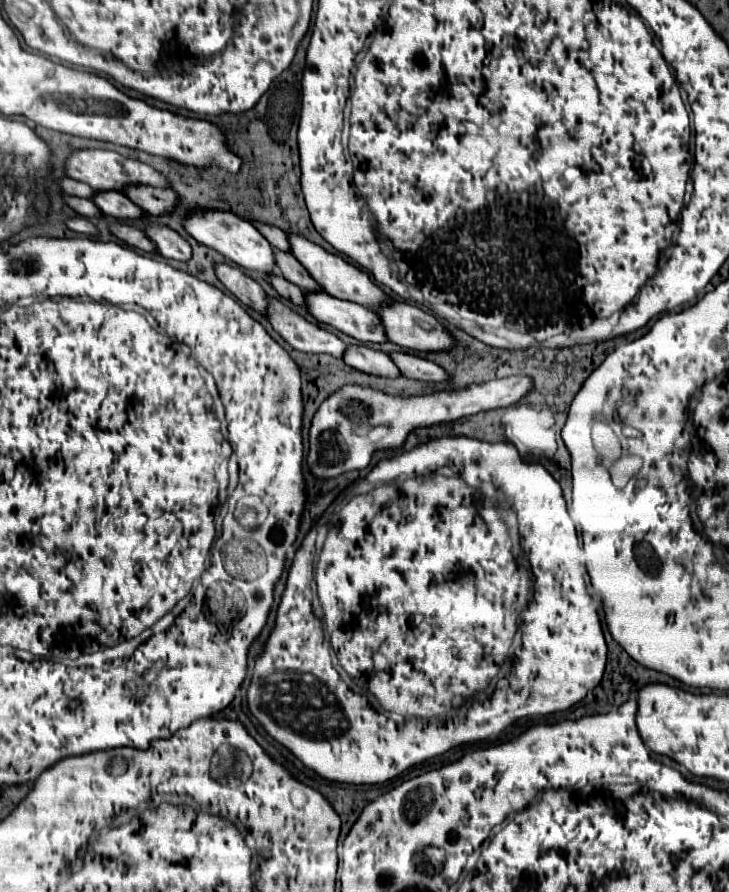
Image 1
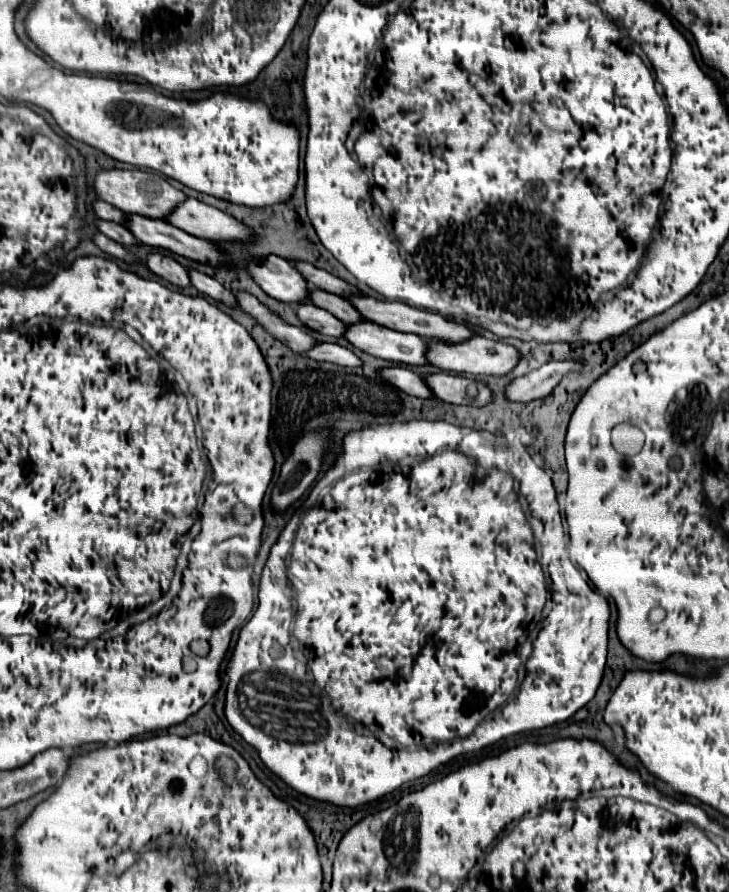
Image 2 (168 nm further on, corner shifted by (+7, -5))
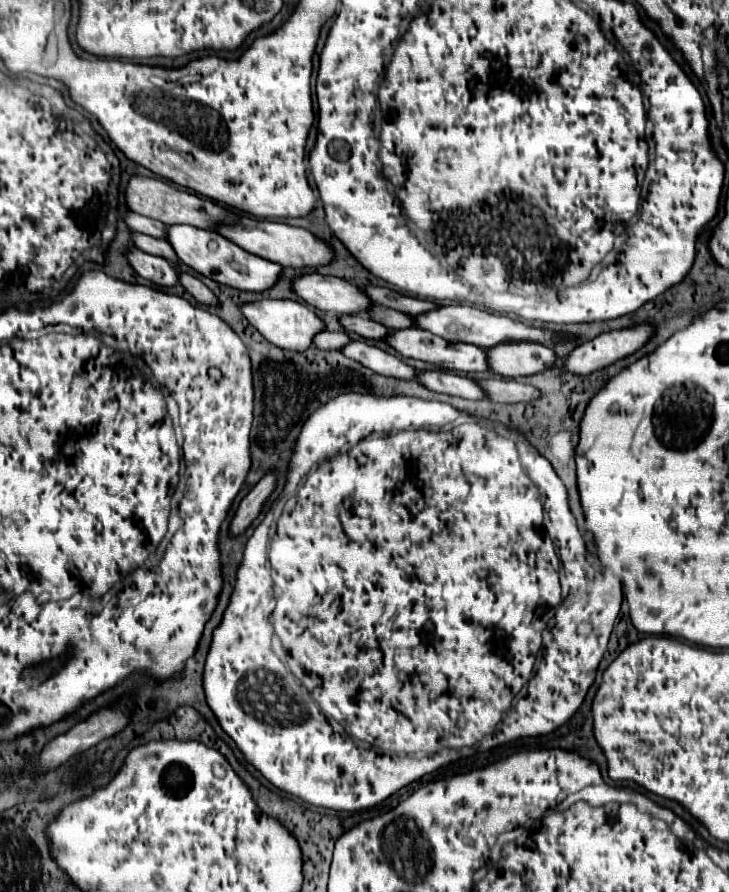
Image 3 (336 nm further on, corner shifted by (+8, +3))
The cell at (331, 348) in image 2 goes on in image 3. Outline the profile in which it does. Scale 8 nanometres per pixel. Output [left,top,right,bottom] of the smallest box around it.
[342,341,418,379]

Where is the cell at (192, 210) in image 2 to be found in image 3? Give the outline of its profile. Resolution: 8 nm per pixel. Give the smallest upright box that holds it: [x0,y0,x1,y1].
[220,217,336,269]

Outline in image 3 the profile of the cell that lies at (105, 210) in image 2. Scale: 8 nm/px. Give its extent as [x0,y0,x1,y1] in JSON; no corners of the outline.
[126,211,168,239]

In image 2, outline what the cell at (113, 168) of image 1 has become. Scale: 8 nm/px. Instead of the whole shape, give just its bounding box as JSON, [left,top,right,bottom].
[93,169,185,219]

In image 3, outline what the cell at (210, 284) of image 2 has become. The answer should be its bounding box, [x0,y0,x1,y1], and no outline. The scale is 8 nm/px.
[242,299,326,353]

